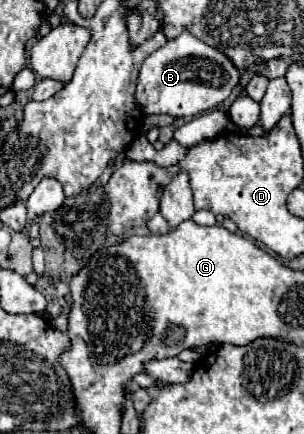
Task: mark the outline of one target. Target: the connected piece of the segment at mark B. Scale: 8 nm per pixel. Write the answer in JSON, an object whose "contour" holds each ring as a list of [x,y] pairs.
{"contour":[[[183,31],[143,61],[137,85],[137,103],[145,115],[167,113],[173,117],[197,117],[223,103],[237,83],[239,69],[223,51],[201,43],[195,35]]]}

